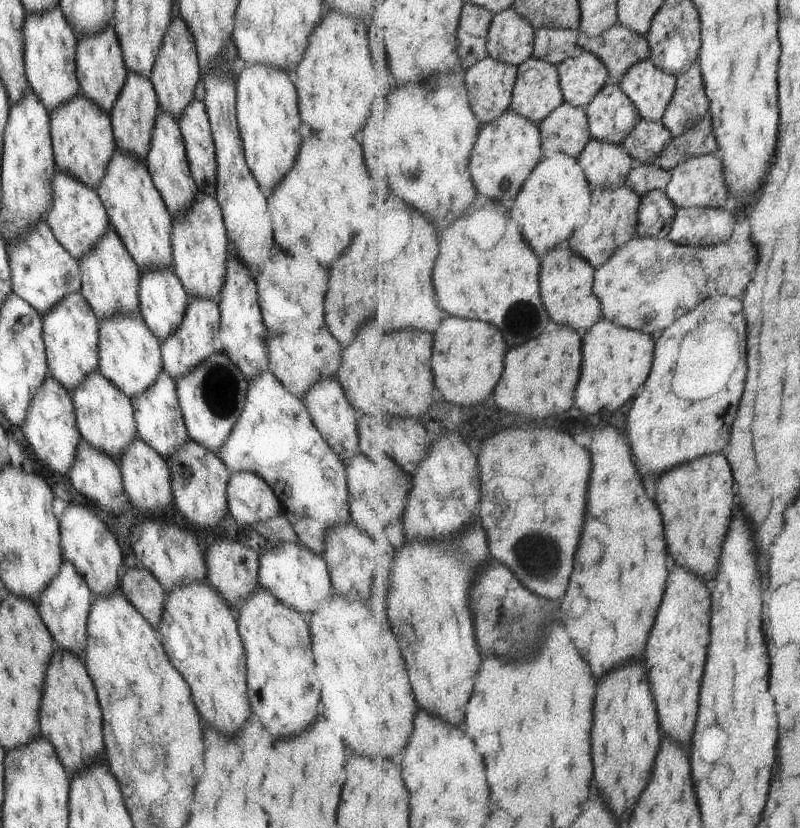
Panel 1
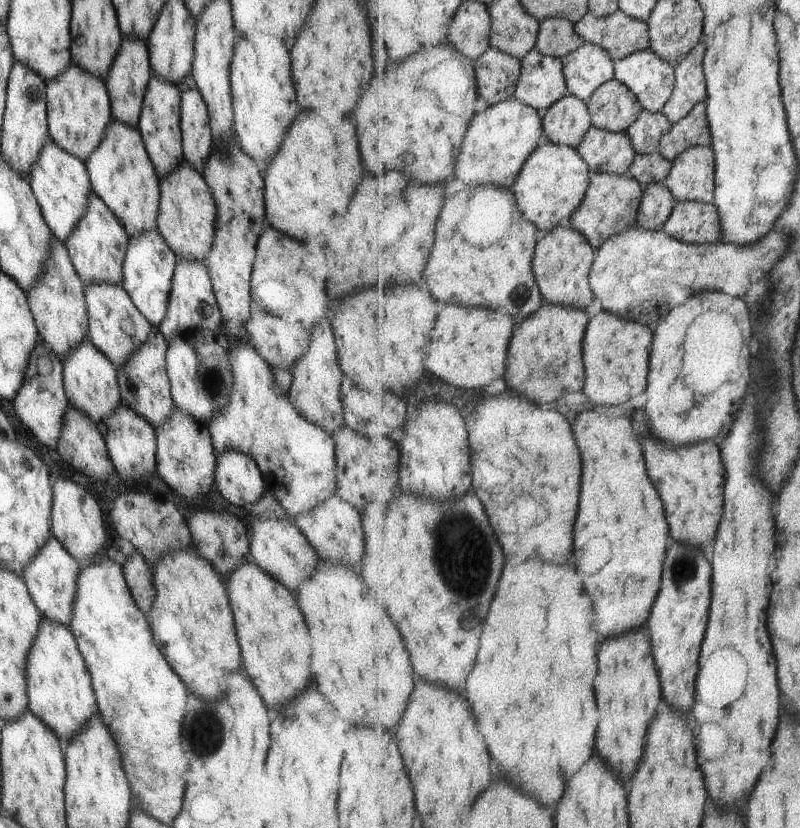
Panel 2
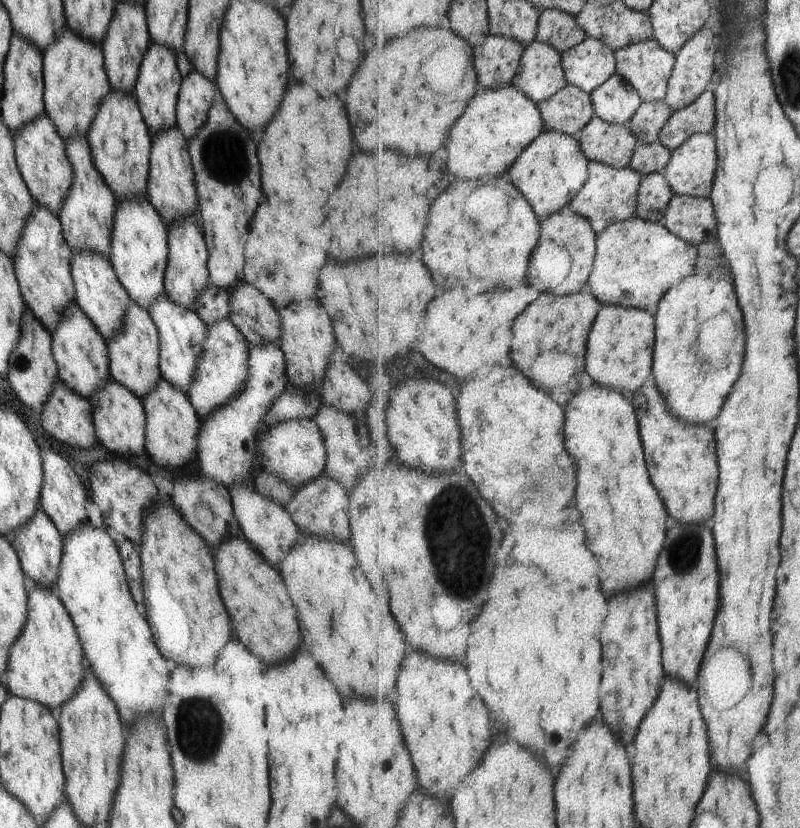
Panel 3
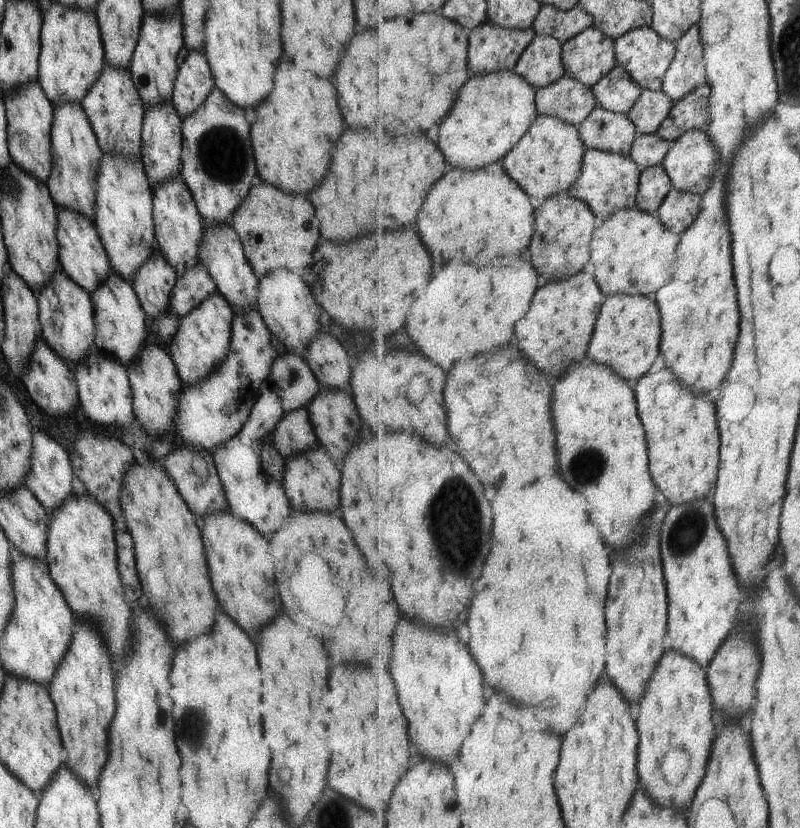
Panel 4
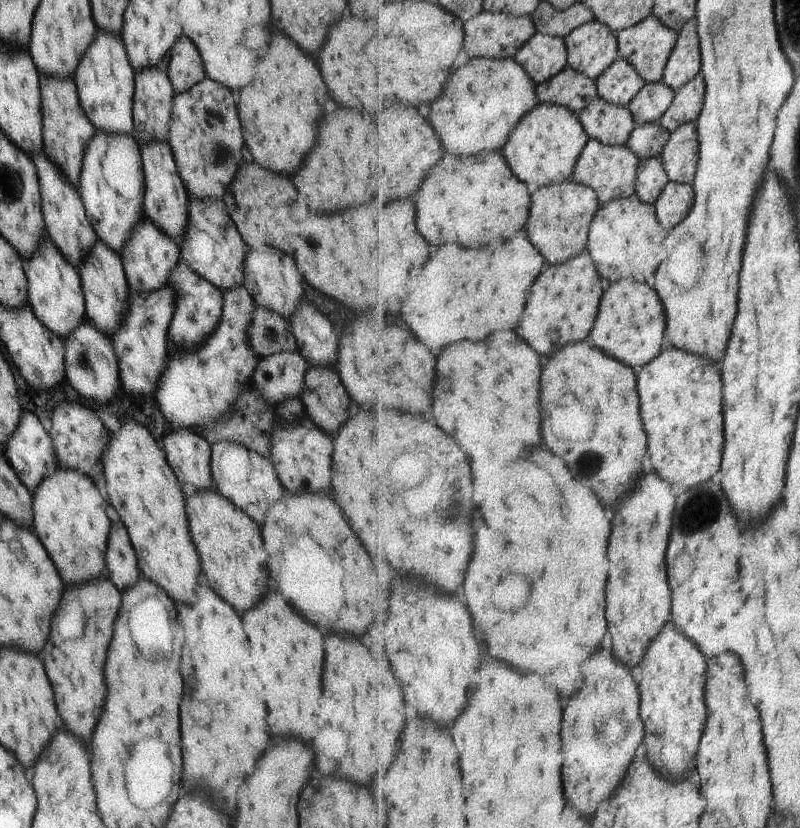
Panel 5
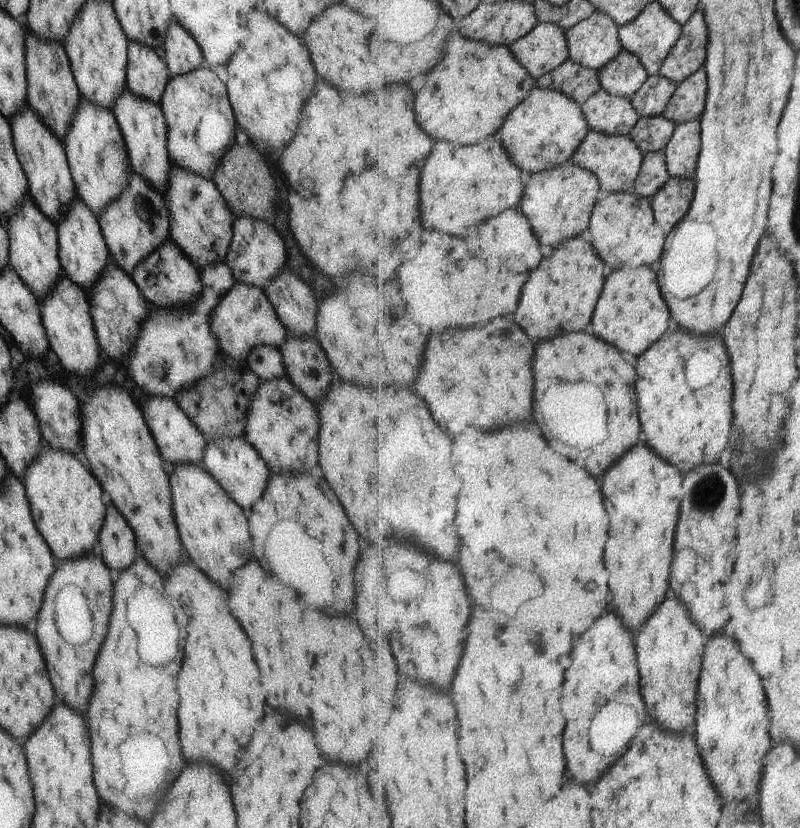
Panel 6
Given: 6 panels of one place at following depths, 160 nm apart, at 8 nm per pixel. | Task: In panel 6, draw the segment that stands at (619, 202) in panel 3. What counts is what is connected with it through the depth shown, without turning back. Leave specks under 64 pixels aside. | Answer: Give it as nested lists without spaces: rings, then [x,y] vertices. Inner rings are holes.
[[[592,130],[572,156],[572,161],[595,174],[600,180],[601,189],[609,193],[635,193],[635,184],[641,172],[644,156],[645,153],[630,136],[618,137]]]

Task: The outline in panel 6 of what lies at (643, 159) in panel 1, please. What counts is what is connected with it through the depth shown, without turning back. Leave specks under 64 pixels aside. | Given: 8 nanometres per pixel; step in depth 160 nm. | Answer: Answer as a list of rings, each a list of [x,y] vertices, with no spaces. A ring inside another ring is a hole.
[[[663,75],[650,76],[644,87],[631,97],[632,105],[642,117],[656,117],[665,109],[676,94],[678,84]]]

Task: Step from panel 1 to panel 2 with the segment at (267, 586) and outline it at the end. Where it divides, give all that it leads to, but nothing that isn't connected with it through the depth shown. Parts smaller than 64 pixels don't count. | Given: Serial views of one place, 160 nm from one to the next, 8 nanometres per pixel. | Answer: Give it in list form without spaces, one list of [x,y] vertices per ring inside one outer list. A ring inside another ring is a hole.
[[[248,514],[247,519],[251,528],[248,558],[263,572],[281,583],[291,594],[297,592],[301,580],[309,574],[309,568],[313,569],[318,560],[314,548],[291,521],[257,520],[251,514]]]

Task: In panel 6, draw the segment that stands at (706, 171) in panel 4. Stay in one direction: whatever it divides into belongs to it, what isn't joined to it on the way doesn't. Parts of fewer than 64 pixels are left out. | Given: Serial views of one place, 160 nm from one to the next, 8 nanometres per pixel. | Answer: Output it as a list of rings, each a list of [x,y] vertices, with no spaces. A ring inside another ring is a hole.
[[[700,119],[679,123],[669,144],[665,147],[665,156],[671,177],[695,178],[702,147],[702,126]]]

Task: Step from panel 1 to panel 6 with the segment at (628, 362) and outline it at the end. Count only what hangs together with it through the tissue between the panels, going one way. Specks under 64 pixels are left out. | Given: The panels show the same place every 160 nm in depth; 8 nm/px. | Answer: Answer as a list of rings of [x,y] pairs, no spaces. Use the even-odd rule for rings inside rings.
[[[650,267],[623,268],[615,270],[605,282],[605,292],[601,294],[597,312],[593,316],[593,330],[599,338],[617,346],[621,352],[643,356],[663,338],[663,334],[669,330],[669,322],[671,314],[661,296],[657,274]]]

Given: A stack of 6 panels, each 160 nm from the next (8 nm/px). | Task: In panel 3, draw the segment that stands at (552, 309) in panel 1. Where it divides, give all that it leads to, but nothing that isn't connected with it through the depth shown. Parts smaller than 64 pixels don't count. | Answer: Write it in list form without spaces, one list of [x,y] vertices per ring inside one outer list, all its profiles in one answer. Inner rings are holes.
[[[559,211],[555,215],[551,215],[548,219],[545,219],[542,223],[542,235],[540,238],[539,247],[543,250],[545,246],[545,254],[549,254],[549,242],[557,242],[561,248],[567,248],[569,256],[571,256],[571,272],[567,280],[557,280],[561,276],[561,272],[549,272],[549,258],[537,258],[537,252],[533,252],[533,266],[539,268],[539,270],[529,270],[529,278],[531,278],[531,284],[541,292],[541,288],[545,290],[553,290],[555,296],[570,295],[583,292],[583,288],[587,288],[590,280],[590,275],[594,264],[596,262],[596,240],[598,234],[593,230],[590,220],[587,220],[584,216],[571,212],[569,216],[561,214]],[[545,276],[545,278],[543,278]],[[539,278],[539,280],[537,280]],[[537,280],[537,282],[535,282]],[[587,284],[587,286],[585,286]]]

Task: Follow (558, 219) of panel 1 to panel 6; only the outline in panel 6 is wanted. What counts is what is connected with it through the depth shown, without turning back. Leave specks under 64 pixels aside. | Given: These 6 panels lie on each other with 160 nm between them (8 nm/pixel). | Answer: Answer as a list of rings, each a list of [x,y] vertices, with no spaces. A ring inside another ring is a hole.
[[[535,86],[523,103],[514,108],[497,137],[505,140],[505,148],[513,156],[513,162],[528,176],[563,166],[591,132],[582,105],[565,93]]]

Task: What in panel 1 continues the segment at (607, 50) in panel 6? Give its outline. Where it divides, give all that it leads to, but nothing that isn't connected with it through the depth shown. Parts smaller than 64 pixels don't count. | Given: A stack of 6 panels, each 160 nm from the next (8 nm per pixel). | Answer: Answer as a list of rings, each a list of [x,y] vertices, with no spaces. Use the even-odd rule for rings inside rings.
[[[587,52],[564,60],[558,66],[558,73],[565,103],[584,109],[604,90],[610,80],[604,61]]]

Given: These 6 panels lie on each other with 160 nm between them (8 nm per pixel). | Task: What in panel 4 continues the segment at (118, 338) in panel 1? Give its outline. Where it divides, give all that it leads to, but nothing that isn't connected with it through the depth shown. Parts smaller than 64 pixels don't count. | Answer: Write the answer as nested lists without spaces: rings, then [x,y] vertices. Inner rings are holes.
[[[56,206],[56,239],[58,242],[58,264],[63,272],[78,287],[92,294],[110,272],[108,258],[98,239],[93,223],[85,216]]]

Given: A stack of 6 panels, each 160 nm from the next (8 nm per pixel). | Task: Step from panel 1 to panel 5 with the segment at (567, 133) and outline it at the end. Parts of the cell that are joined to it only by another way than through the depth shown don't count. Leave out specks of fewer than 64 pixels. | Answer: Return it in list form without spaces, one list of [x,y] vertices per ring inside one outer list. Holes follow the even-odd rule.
[[[568,66],[547,82],[537,84],[536,93],[539,103],[561,105],[578,114],[598,97],[598,88],[596,80]]]

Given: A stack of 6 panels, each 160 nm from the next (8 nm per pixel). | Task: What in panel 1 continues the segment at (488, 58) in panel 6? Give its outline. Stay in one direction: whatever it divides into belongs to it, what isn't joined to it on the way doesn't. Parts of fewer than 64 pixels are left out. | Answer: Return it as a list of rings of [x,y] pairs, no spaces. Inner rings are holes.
[[[513,110],[481,126],[470,161],[470,173],[481,196],[493,200],[515,198],[544,157],[542,142],[540,125]]]

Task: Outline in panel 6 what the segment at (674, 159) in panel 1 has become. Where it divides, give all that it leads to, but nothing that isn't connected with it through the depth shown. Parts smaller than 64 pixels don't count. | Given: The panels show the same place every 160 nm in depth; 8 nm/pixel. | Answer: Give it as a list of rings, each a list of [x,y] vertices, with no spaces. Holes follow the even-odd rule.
[[[701,68],[687,80],[678,84],[676,94],[665,109],[664,116],[669,120],[686,123],[700,119],[706,109],[707,74]]]

